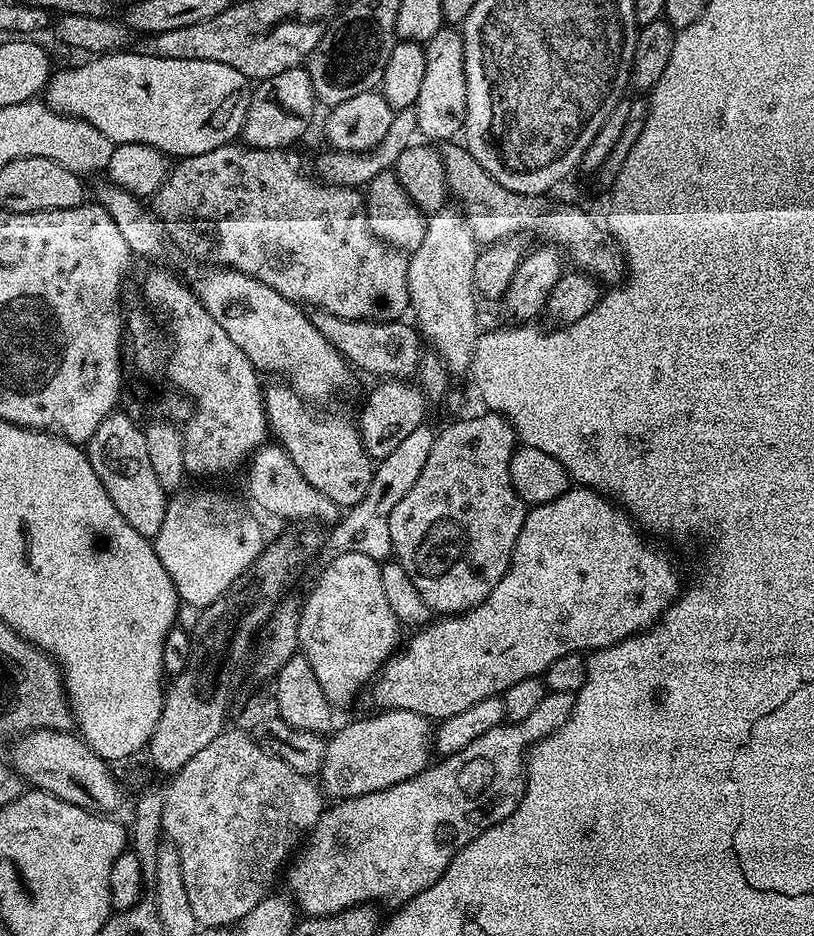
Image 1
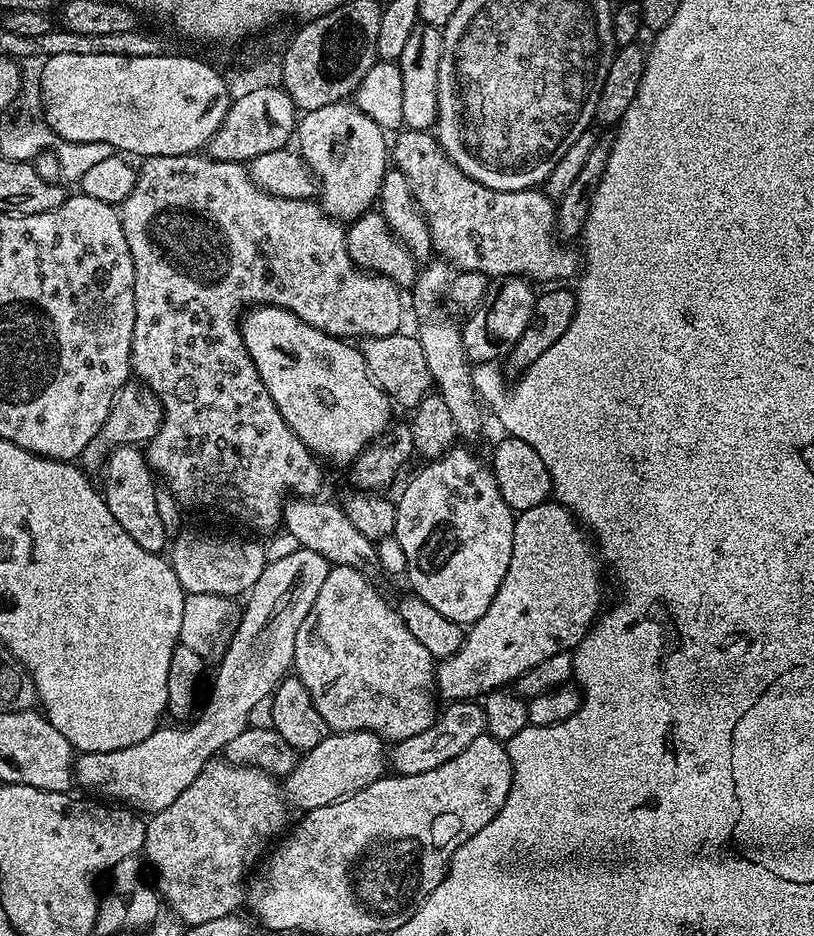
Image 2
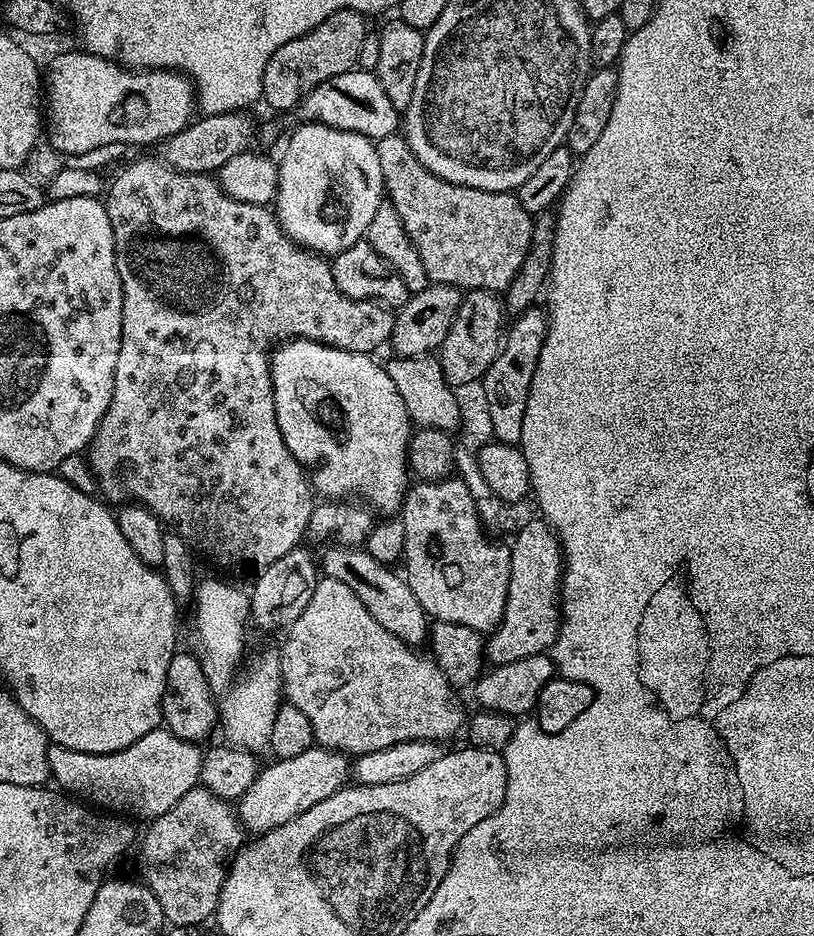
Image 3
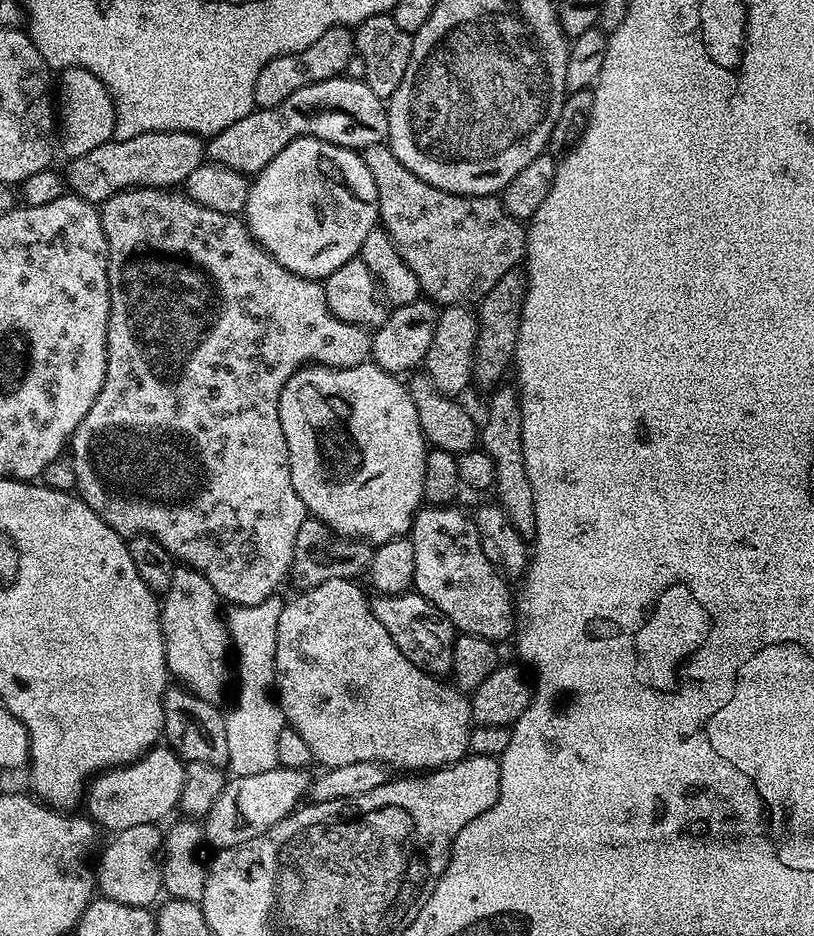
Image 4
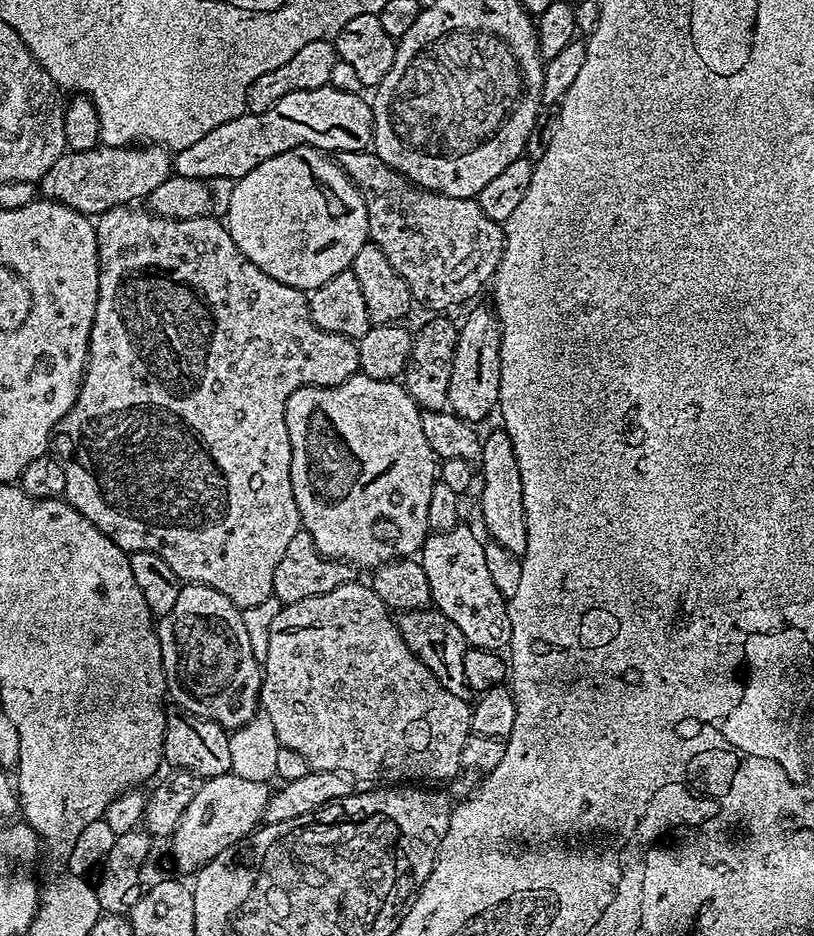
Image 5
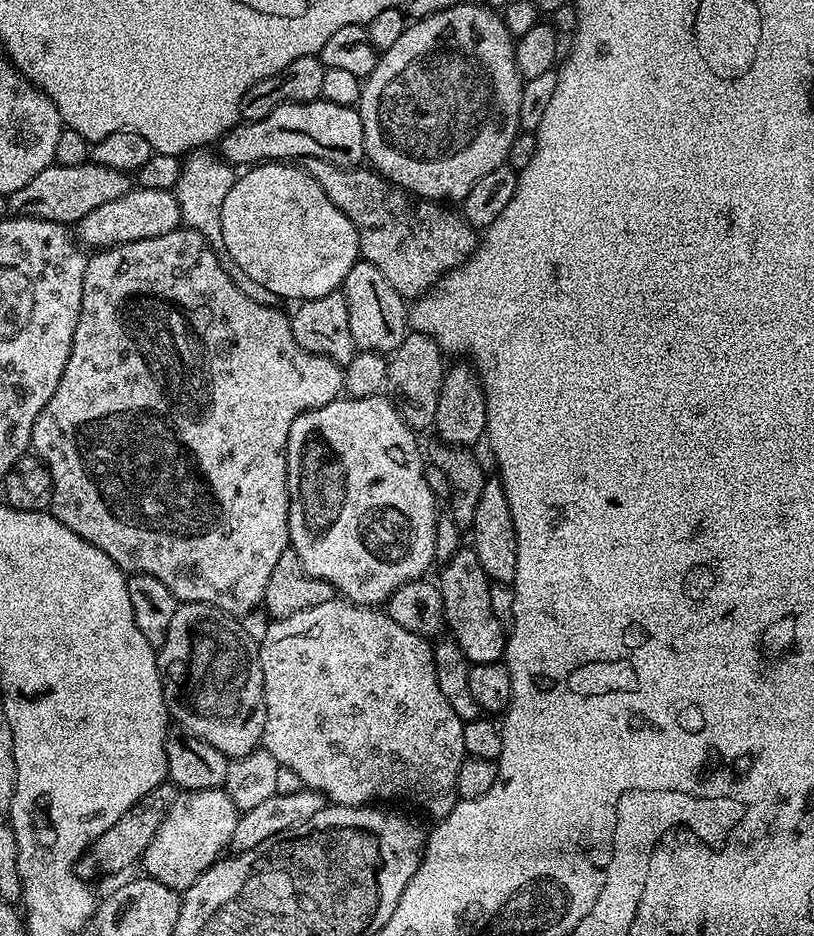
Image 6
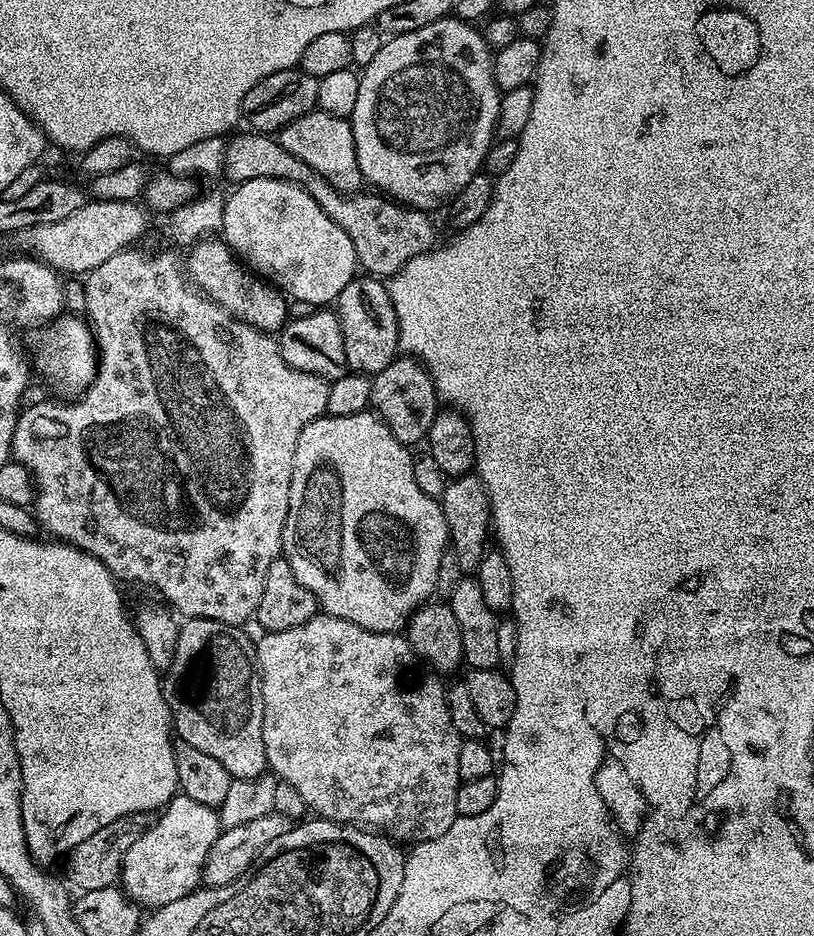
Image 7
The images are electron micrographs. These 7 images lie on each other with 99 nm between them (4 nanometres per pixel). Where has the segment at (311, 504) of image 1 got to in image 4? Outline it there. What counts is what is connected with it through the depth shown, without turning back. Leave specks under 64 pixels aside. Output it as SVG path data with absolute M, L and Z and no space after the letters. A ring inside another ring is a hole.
M415 590L400 592L396 596L373 595L370 600L372 613L382 626L386 626L386 634L394 638L394 646L414 662L423 672L431 676L444 678L451 673L454 662L454 646L458 630L444 615Z

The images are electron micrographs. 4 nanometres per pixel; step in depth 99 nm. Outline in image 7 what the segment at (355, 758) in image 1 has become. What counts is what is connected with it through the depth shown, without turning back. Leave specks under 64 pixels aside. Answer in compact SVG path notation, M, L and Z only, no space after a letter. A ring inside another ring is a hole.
M183 794L173 796L163 809L164 817L157 819L126 850L119 883L122 891L145 909L155 910L201 887L204 863L210 854L210 846L220 837L219 811L205 804L194 802L194 798ZM148 907L148 908L147 908Z

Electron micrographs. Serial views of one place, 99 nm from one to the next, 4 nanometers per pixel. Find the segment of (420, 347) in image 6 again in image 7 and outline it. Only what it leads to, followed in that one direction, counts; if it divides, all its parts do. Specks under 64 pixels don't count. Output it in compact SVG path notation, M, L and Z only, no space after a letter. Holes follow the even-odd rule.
M397 355L390 366L386 366L386 370L375 373L371 407L386 422L386 426L390 426L398 442L409 446L415 446L419 440L421 443L427 437L438 411L438 397L432 375L415 356Z

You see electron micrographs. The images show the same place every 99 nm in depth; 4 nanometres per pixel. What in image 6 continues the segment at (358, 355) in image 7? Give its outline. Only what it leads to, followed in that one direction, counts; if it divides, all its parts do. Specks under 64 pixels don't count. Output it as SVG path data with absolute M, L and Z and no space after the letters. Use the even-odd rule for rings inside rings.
M362 258L357 259L350 274L346 274L342 291L350 314L350 334L359 351L391 354L403 346L404 338L410 331L410 308L398 290L386 282L378 266Z

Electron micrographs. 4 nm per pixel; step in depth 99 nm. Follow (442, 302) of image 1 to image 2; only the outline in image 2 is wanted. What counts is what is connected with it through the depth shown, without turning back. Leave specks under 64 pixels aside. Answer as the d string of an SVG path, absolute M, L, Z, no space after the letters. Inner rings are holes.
M429 261L417 273L412 294L414 294L415 306L420 310L421 316L426 318L420 332L418 331L418 339L425 355L426 364L430 369L433 385L449 407L449 411L454 417L455 428L476 428L476 414L486 410L476 393L476 380L474 375L472 376L471 361L465 354L465 346L460 332L461 327L442 316L434 316L435 305L439 300L441 303L449 283L450 268L445 261Z

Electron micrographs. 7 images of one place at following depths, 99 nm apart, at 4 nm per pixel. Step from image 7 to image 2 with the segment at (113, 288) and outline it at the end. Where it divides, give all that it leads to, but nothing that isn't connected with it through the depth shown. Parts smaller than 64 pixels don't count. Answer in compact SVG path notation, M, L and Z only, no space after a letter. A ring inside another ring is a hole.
M207 154L191 156L150 156L139 165L136 181L129 196L119 205L122 230L126 234L126 246L130 246L130 258L134 258L134 338L132 339L132 372L135 379L156 395L161 402L164 418L160 429L146 444L146 457L153 473L171 490L181 509L217 508L220 512L232 512L236 520L257 528L260 532L272 532L281 527L286 501L295 493L300 498L312 498L324 484L321 461L286 426L286 418L274 406L270 390L262 382L254 366L252 356L246 350L240 333L242 313L253 306L284 308L290 314L302 318L310 326L331 336L339 336L349 342L369 336L389 336L401 331L404 320L402 289L390 278L377 276L357 268L346 248L346 228L341 221L324 213L315 199L291 200L270 194L252 181L251 171L244 164L222 162Z

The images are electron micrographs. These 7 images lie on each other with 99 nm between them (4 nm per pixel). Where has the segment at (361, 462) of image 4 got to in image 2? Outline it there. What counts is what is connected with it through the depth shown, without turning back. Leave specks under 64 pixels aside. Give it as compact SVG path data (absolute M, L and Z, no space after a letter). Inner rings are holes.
M256 306L245 311L240 321L240 333L266 390L270 390L270 398L274 398L274 406L278 406L282 418L286 418L286 426L290 426L292 433L312 451L313 456L344 466L351 465L365 444L378 438L389 427L394 405L373 382L355 343L326 334L284 308L271 306Z

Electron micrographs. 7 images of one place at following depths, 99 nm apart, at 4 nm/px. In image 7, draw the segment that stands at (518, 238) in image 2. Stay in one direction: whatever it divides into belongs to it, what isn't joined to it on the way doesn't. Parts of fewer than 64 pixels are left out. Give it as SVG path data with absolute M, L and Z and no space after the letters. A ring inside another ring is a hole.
M244 130L241 136L233 135L227 141L223 175L232 179L233 185L245 184L254 178L278 178L306 190L322 210L354 242L354 254L357 265L367 275L377 278L391 278L395 272L402 270L410 258L428 252L437 243L436 228L427 211L413 210L383 194L372 190L361 190L355 194L345 194L334 190L318 170L306 166L302 158L294 158L290 150L281 146L275 135Z

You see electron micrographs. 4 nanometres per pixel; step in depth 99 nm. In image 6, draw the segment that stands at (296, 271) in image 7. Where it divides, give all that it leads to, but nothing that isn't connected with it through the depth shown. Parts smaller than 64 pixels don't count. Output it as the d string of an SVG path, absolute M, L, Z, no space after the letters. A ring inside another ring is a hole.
M261 162L241 171L222 203L221 224L222 241L231 257L284 302L313 300L337 291L360 256L358 234L350 218L330 202L326 190L310 174L292 162Z

